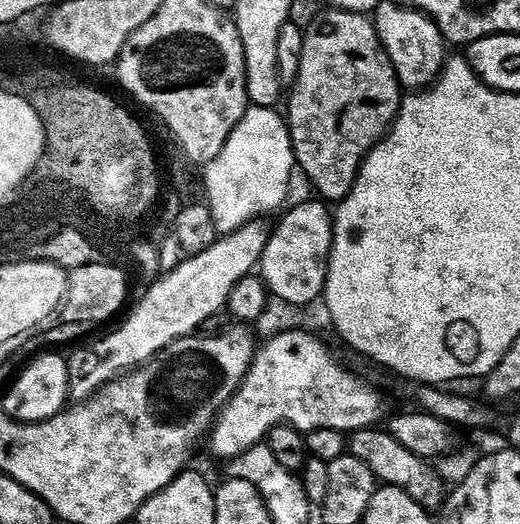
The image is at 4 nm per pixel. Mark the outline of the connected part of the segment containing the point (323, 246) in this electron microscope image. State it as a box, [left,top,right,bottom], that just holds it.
[260,202,334,307]

